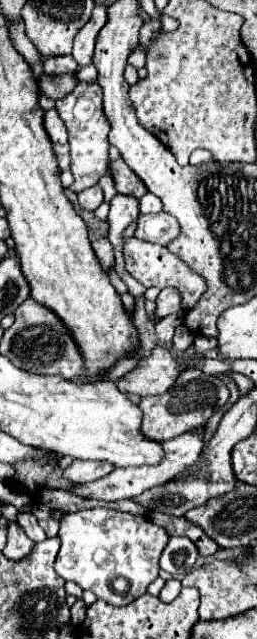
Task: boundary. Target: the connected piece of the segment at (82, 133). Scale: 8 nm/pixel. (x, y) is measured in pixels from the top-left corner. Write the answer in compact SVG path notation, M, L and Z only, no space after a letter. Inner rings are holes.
M76 83L74 91L56 101L56 111L68 129L68 143L70 143L70 171L74 175L74 183L70 191L80 193L90 185L98 183L102 175L106 175L108 165L108 131L106 117L102 117L102 89L98 83Z

